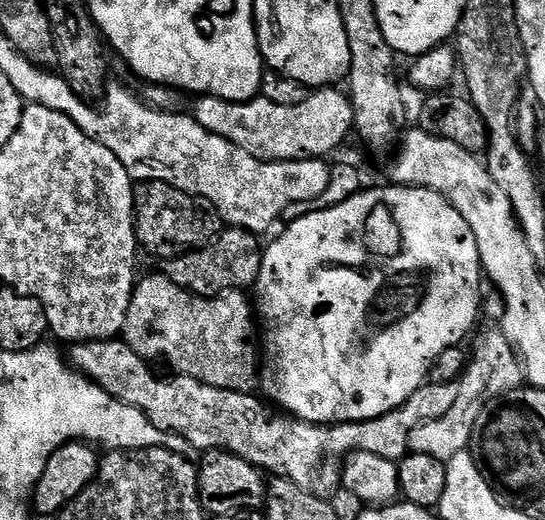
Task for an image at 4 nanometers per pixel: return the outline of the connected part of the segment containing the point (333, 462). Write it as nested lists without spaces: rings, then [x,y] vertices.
[[[122,339],[80,341],[72,344],[70,349],[69,361],[76,373],[82,373],[94,385],[100,385],[105,392],[116,397],[118,401],[125,402],[129,407],[137,407],[137,411],[145,414],[149,423],[153,423],[153,427],[166,433],[179,434],[195,451],[224,449],[227,453],[245,459],[250,465],[256,465],[264,474],[287,477],[293,483],[297,483],[297,487],[324,499],[334,498],[334,493],[340,492],[343,484],[343,462],[353,453],[372,453],[381,455],[381,459],[389,459],[396,463],[402,461],[409,452],[411,430],[423,424],[424,421],[441,419],[441,415],[445,415],[445,411],[449,411],[449,407],[457,403],[459,390],[455,381],[444,385],[425,383],[400,409],[389,411],[377,419],[350,421],[340,425],[314,425],[276,411],[266,400],[258,401],[255,395],[238,393],[232,389],[218,389],[182,375],[155,378],[154,371],[147,366],[150,364],[135,354]]]

